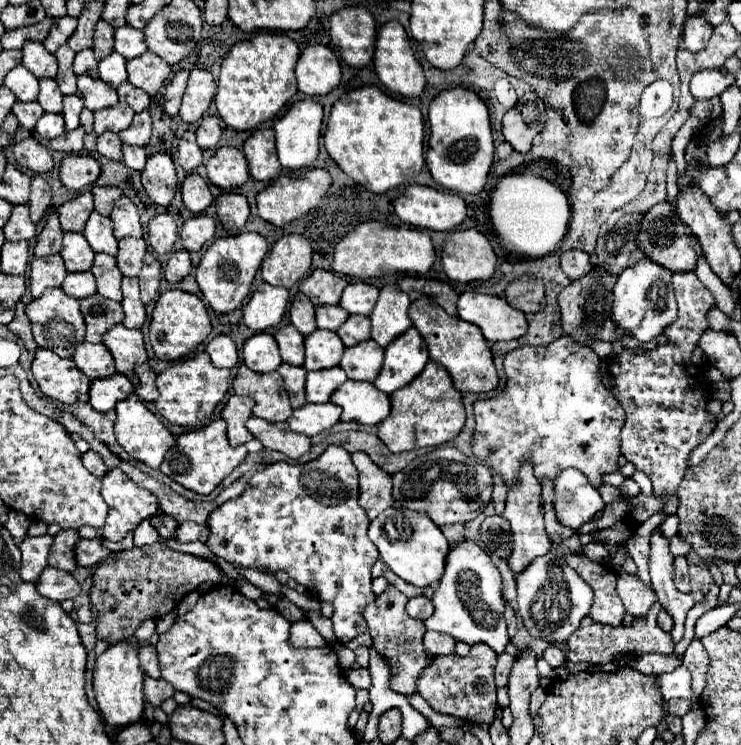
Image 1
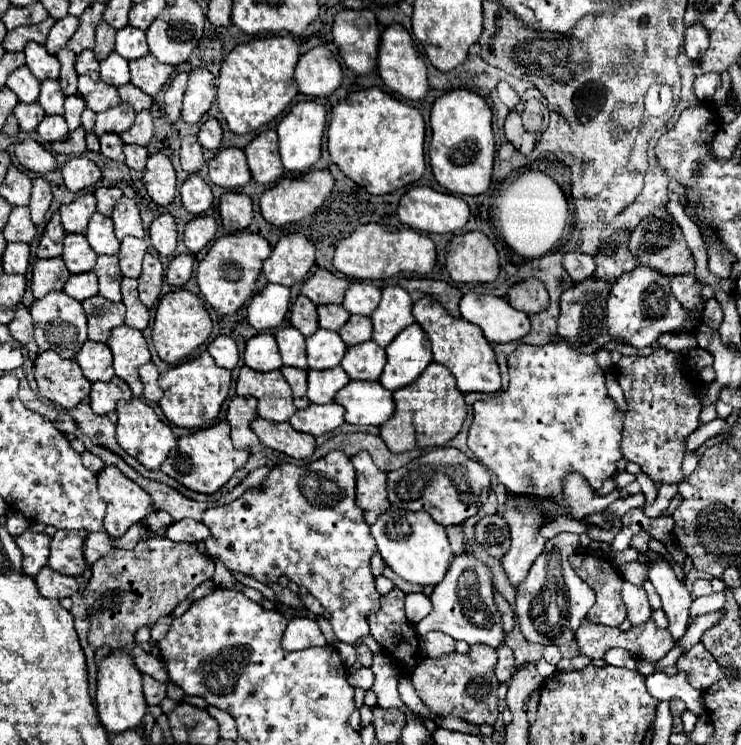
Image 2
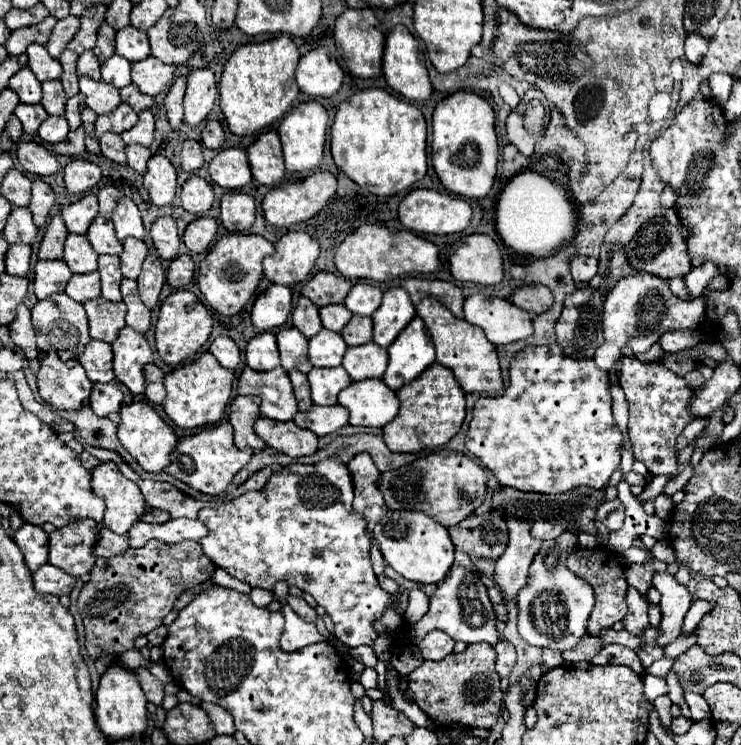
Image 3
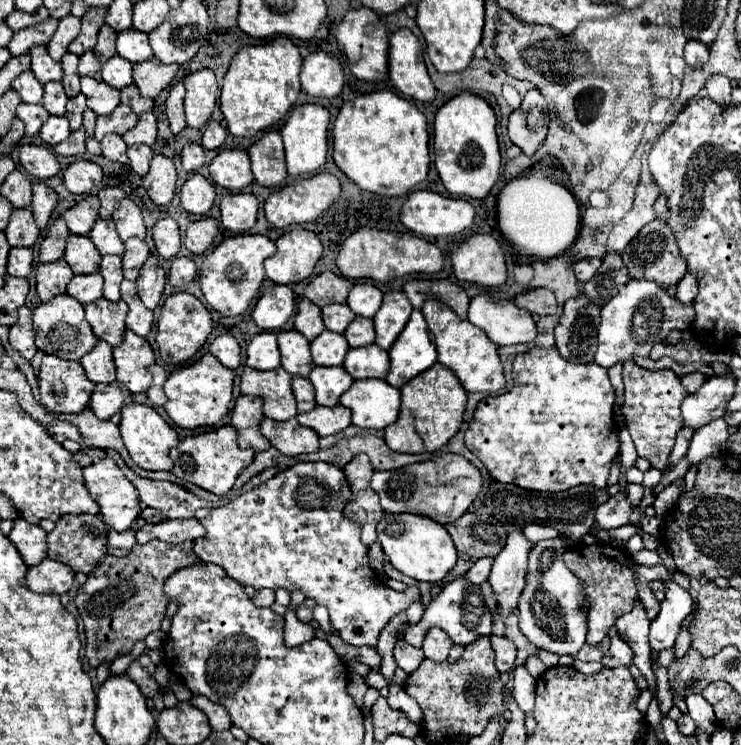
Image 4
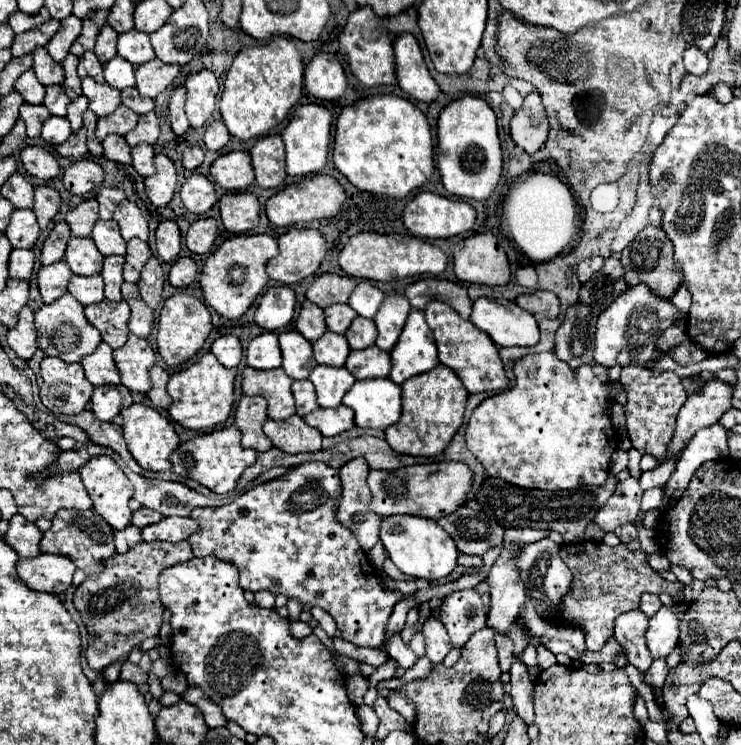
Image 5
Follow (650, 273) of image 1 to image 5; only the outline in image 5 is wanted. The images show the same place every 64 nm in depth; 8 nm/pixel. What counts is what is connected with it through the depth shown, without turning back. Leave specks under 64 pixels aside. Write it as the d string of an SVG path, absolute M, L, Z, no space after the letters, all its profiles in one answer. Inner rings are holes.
M638 284L630 286L626 292L622 292L600 316L596 324L596 350L594 350L594 362L612 368L614 364L626 366L626 364L644 364L652 358L656 340L660 334L670 328L676 320L682 320L684 314L668 300L656 296L650 286Z

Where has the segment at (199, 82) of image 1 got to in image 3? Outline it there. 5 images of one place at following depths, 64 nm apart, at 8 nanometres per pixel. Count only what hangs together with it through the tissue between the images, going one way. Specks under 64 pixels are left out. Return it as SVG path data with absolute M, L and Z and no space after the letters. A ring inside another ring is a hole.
M192 70L188 74L186 94L184 94L184 122L188 126L198 126L210 114L216 102L216 78L212 70Z

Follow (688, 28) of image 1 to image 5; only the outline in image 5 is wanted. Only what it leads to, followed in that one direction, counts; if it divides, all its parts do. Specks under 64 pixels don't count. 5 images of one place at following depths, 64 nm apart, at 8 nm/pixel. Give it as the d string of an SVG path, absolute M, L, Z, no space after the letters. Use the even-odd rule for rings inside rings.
M694 44L686 48L684 52L684 66L690 74L702 76L708 70L708 56L704 52L700 52L700 48L696 48Z

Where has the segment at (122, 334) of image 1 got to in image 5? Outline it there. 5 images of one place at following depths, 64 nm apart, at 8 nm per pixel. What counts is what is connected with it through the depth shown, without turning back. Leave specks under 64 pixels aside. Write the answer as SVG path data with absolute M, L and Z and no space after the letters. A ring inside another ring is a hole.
M130 334L128 342L120 350L114 350L114 362L120 372L122 384L130 392L150 390L148 370L156 362L156 354L144 338Z

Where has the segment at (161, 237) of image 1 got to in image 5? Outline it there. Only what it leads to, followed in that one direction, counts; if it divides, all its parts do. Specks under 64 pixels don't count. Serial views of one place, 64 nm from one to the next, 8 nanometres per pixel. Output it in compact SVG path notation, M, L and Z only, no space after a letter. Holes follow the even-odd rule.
M164 220L156 228L156 250L164 262L174 262L180 252L180 230L174 220Z

